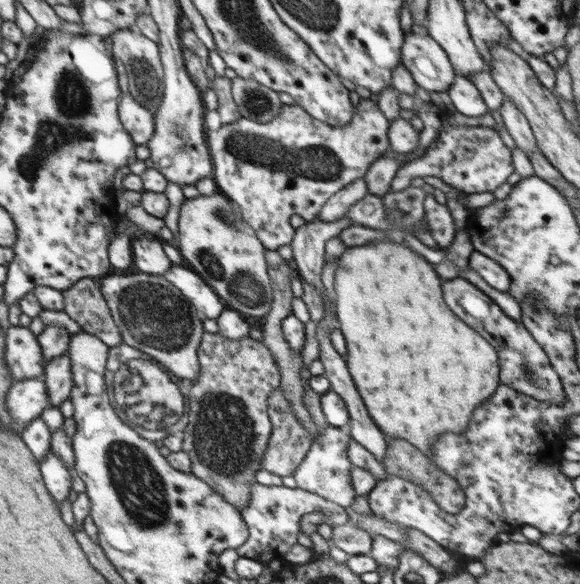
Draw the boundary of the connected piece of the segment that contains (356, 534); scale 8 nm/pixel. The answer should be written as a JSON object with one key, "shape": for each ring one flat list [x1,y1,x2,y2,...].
{"shape":[[351,522,334,526,329,543,335,544,349,555,369,555,372,549,372,535]]}

